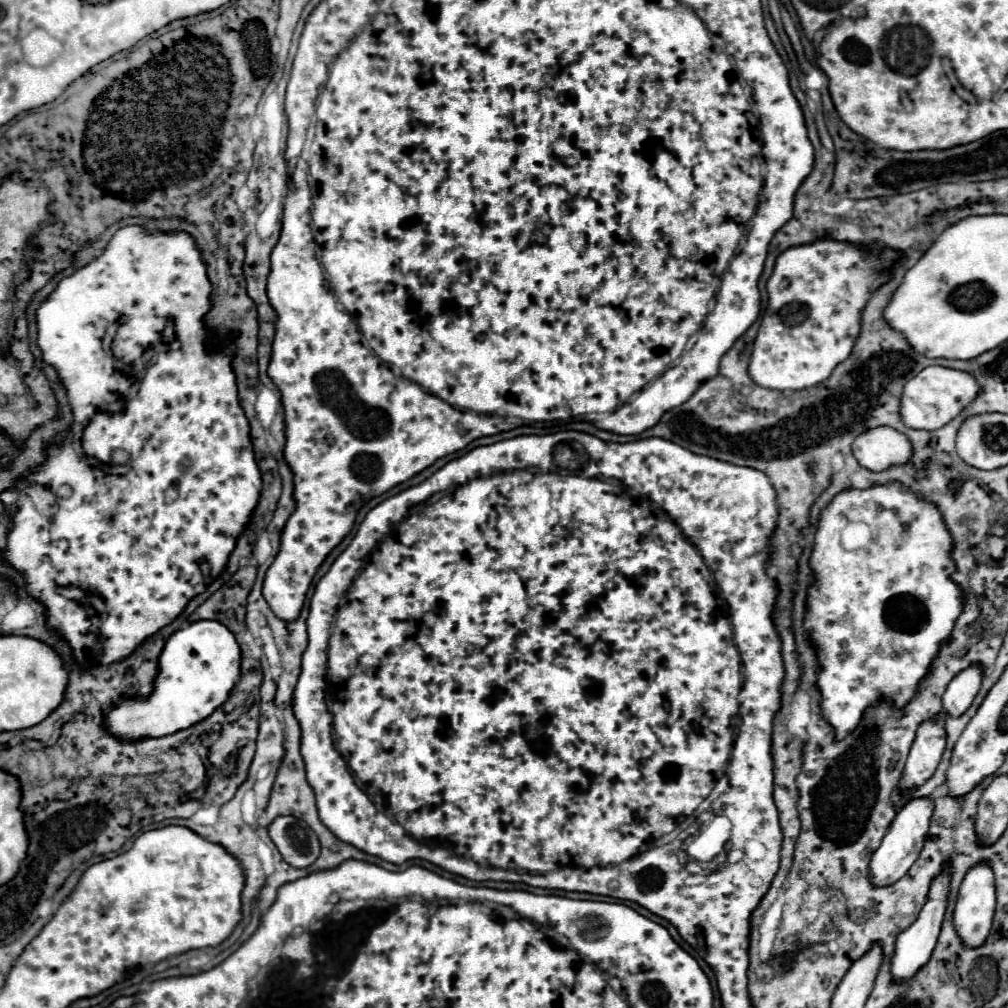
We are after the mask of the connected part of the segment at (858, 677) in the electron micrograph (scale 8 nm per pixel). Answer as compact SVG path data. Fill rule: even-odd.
M899 483L875 485L875 487L863 489L863 491L857 491L857 489L843 491L821 513L813 555L809 559L809 567L817 577L817 581L809 589L809 601L807 601L809 615L805 619L805 629L807 629L813 643L819 649L819 679L817 679L817 685L821 689L821 699L823 699L821 701L823 717L835 727L837 737L845 737L847 731L855 729L855 725L859 723L859 717L863 715L863 709L873 705L879 699L879 695L883 695L887 699L893 699L897 709L903 707L907 703L907 699L911 699L915 695L915 689L917 689L919 681L927 675L927 671L931 667L931 661L935 659L935 653L939 651L939 645L949 637L949 633L953 629L953 623L955 623L955 617L963 609L961 589L949 579L949 575L955 569L955 563L949 557L949 549L951 549L951 537L949 537L949 533L947 533L947 529L943 525L941 513L935 509L935 505L931 505L927 501L921 501L915 493L911 493L911 489L907 489L907 487L899 485Z

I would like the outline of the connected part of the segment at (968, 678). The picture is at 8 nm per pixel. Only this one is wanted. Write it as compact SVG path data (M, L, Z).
M971 663L963 669L947 687L943 695L943 709L947 715L961 715L969 709L975 695L981 689L983 667L979 663Z

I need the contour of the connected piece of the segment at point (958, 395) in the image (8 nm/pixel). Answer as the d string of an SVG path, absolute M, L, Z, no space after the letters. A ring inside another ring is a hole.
M927 367L917 377L913 377L901 397L901 419L911 429L935 431L955 419L965 407L969 407L979 395L979 383L967 371L947 369L947 367Z

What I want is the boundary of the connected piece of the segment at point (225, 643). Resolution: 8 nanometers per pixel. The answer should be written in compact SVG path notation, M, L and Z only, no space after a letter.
M195 621L175 631L159 657L157 677L149 695L121 695L103 707L103 727L125 743L157 739L187 729L209 717L239 679L241 651L233 633L219 621Z

